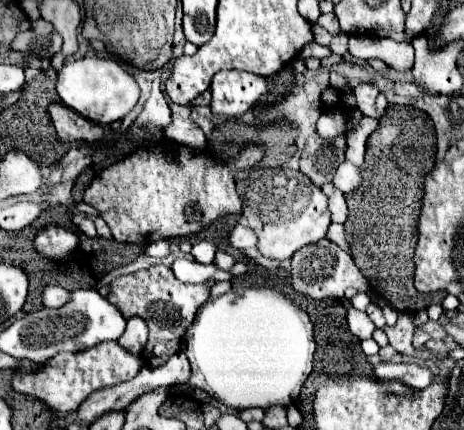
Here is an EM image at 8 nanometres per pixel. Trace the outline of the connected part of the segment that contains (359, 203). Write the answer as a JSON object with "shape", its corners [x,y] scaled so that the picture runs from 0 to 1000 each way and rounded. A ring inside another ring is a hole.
{"shape":[[[841,242],[802,312],[802,340],[789,349],[789,377],[780,381],[784,419],[776,437],[759,451],[746,451],[750,470],[750,512],[741,516],[746,558],[759,572],[759,600],[776,633],[797,656],[802,684],[832,698],[853,721],[905,726],[931,707],[948,707],[957,693],[948,679],[909,684],[892,670],[892,572],[901,563],[901,507],[909,488],[909,423],[931,400],[940,367],[940,312],[931,279],[888,247]]]}

